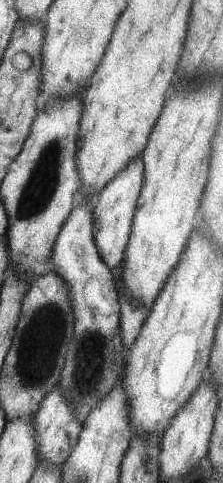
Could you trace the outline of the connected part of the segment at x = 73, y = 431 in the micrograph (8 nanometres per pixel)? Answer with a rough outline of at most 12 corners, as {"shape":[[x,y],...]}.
{"shape":[[58,383],[31,421],[39,461],[62,464],[81,425]]}

